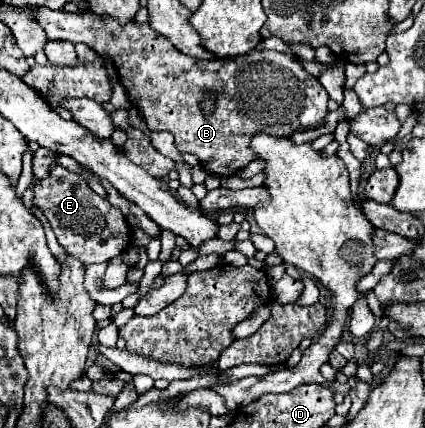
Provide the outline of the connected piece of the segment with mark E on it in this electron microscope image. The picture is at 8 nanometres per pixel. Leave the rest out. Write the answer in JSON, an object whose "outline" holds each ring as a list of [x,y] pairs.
{"outline":[[[52,165],[48,177],[36,181],[32,203],[42,209],[66,253],[84,265],[106,263],[120,255],[132,241],[132,229],[122,211],[96,195],[80,173],[68,171],[62,165]]]}

